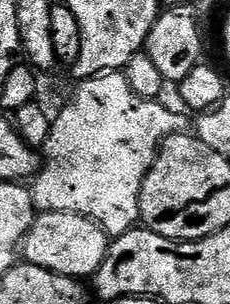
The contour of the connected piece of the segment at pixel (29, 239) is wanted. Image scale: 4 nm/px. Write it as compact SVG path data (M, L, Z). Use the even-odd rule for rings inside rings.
M42 212L24 239L23 257L28 264L50 269L59 275L89 279L104 264L110 244L110 234L90 217L78 213Z

